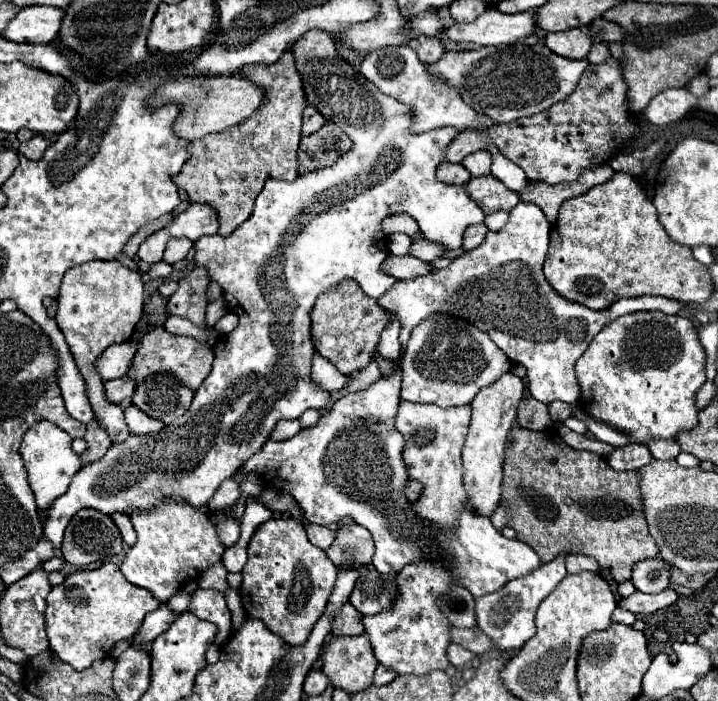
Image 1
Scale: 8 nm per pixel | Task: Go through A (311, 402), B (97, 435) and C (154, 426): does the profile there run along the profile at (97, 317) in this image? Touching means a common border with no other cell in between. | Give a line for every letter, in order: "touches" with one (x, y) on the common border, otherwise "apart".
A: touches (124, 440)
B: touches (105, 429)
C: touches (125, 421)

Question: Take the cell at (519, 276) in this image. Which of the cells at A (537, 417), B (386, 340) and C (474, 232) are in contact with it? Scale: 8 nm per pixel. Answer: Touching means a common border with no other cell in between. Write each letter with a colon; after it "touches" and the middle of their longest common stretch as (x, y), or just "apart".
A: touches (536, 398)
B: touches (400, 329)
C: touches (478, 244)

